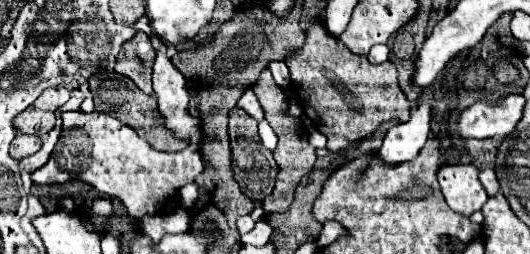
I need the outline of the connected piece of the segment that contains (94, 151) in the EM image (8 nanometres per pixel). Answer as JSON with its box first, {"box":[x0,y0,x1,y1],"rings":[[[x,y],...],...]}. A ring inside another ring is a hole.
{"box":[31,112,203,220],"rings":[[[63,112],[61,120],[63,130],[59,142],[47,164],[31,174],[33,184],[81,180],[109,198],[119,198],[131,218],[143,220],[143,216],[169,212],[179,196],[179,188],[203,172],[203,160],[195,144],[181,152],[159,152],[139,138],[133,128],[101,112]]]}

